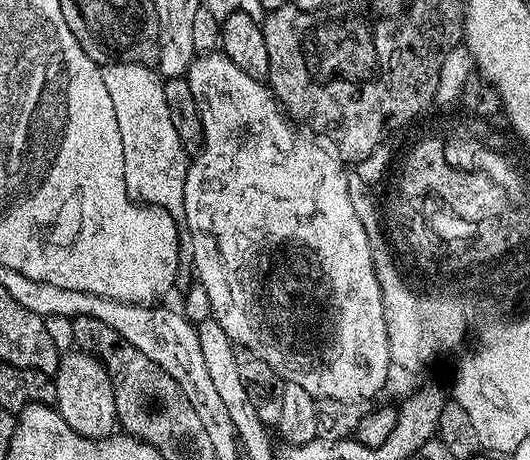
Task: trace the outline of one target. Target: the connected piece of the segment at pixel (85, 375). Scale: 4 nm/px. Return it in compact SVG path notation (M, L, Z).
M73 349L61 355L55 376L57 384L57 412L75 433L85 439L106 439L118 430L117 406L112 378L104 363L93 353Z

